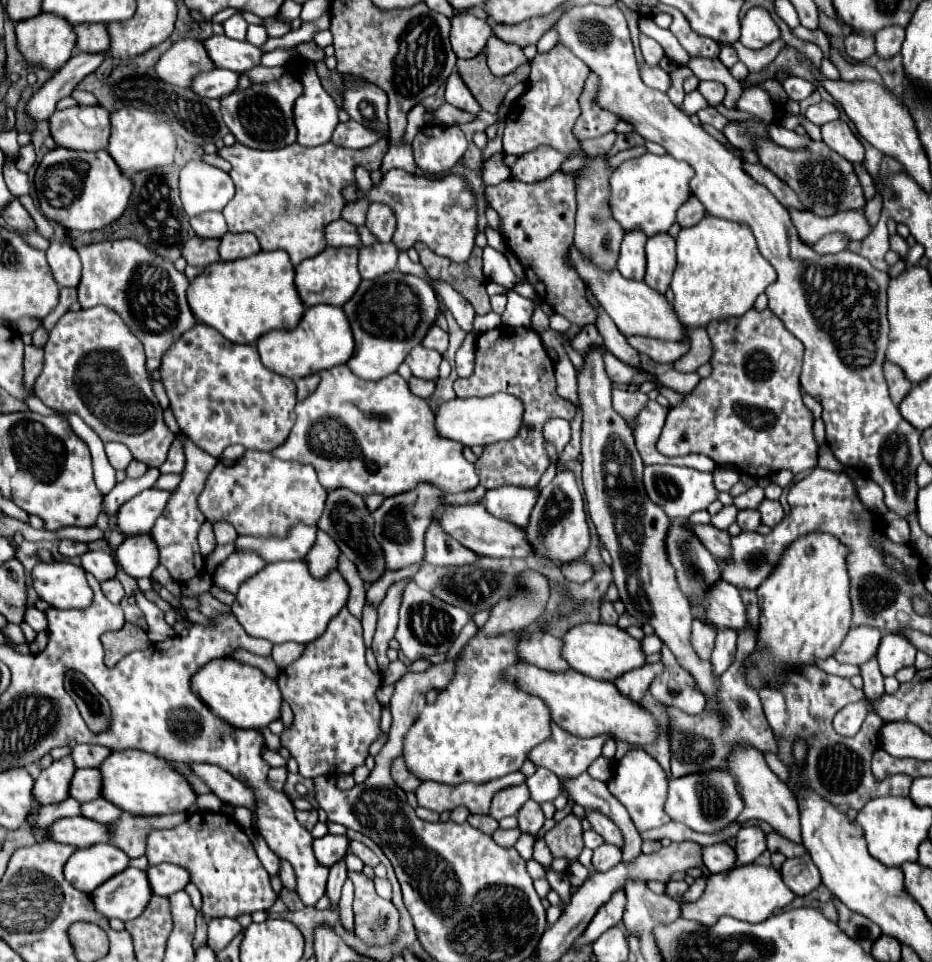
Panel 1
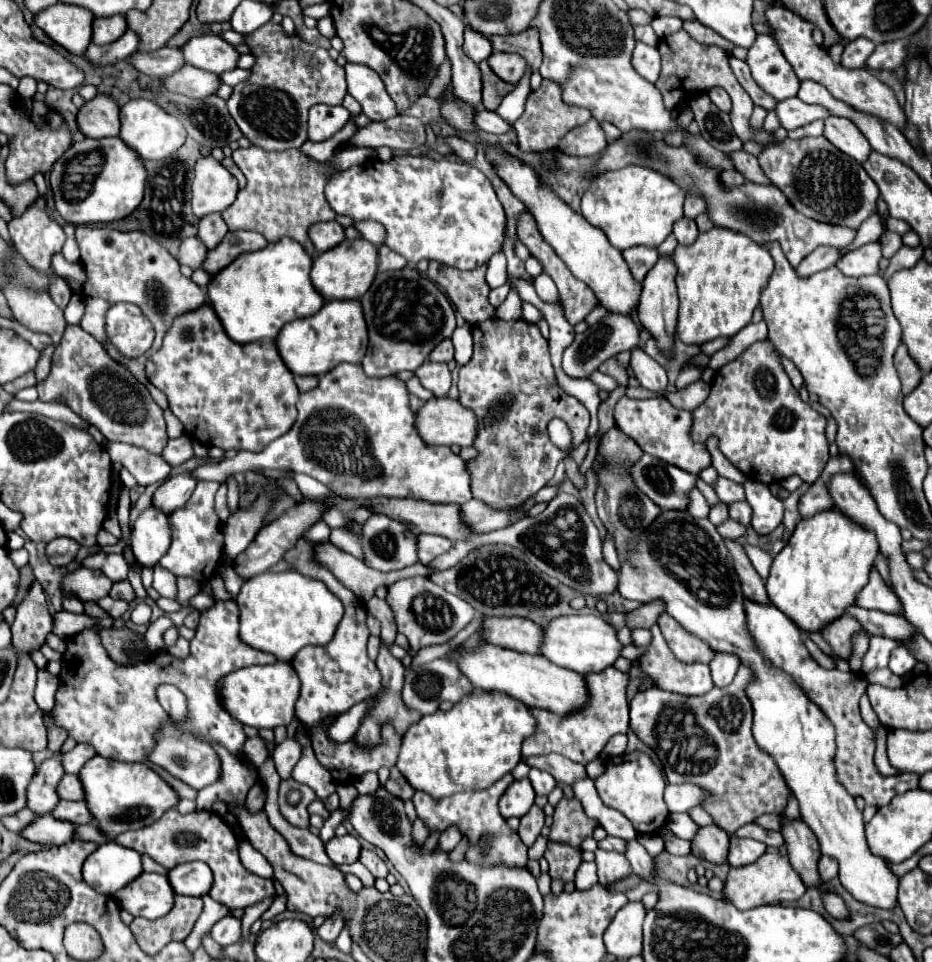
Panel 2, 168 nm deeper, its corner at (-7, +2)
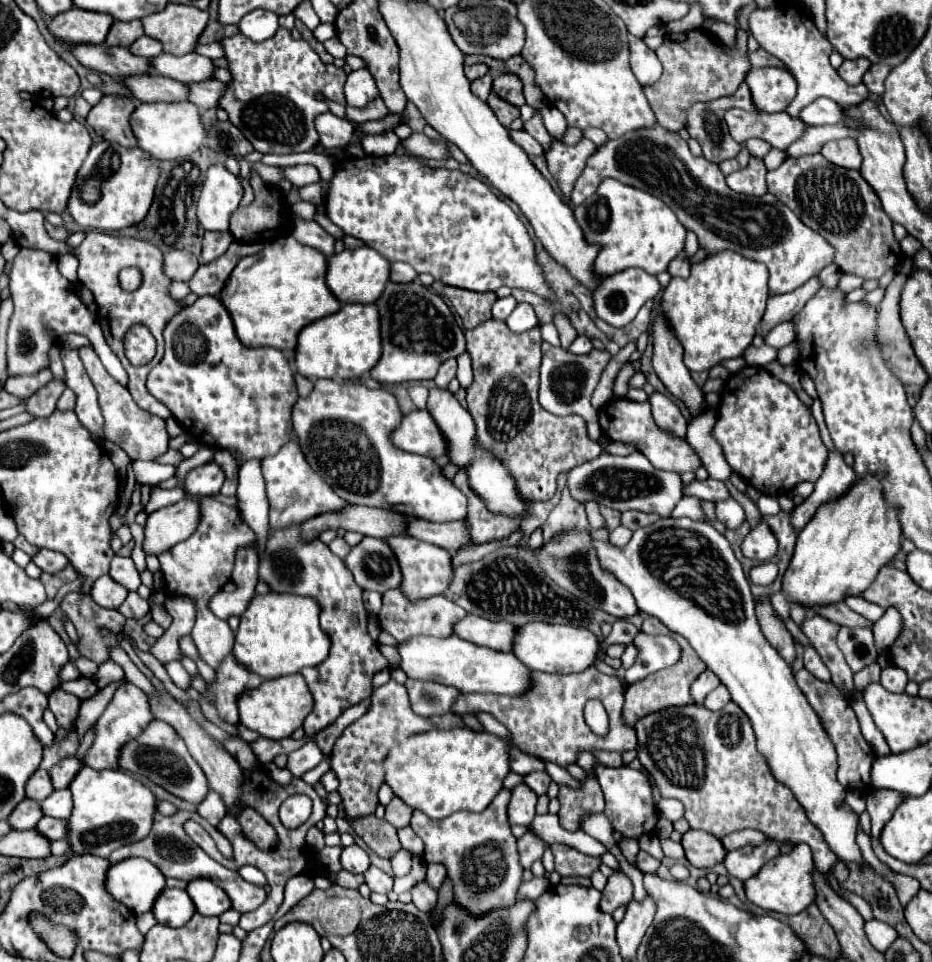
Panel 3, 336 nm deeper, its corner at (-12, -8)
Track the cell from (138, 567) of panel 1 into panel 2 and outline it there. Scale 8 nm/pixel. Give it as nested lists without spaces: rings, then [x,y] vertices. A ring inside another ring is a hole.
[[[153,505],[145,509],[133,523],[131,531],[131,551],[141,565],[157,565],[167,553],[171,543],[171,529],[167,525],[167,515],[159,513]]]

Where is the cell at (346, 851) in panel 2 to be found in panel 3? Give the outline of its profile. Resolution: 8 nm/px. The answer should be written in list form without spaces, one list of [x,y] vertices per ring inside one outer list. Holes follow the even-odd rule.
[[[358,845],[344,847],[340,861],[342,861],[342,869],[346,869],[350,873],[364,873],[370,867],[370,861],[368,861],[366,851],[360,849]]]

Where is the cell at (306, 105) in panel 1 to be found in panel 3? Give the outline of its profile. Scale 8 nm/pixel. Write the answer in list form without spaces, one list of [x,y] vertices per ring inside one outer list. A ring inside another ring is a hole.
[[[322,113],[316,117],[316,131],[320,135],[322,147],[342,147],[350,141],[354,133],[354,125],[348,119],[336,117],[332,113]]]

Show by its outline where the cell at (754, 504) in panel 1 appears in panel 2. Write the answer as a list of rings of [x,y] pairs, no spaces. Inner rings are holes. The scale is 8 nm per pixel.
[[[717,477],[717,481],[713,483],[713,491],[717,493],[719,501],[723,503],[733,503],[733,501],[743,501],[745,495],[743,495],[743,487],[735,481],[729,481],[725,477]]]

